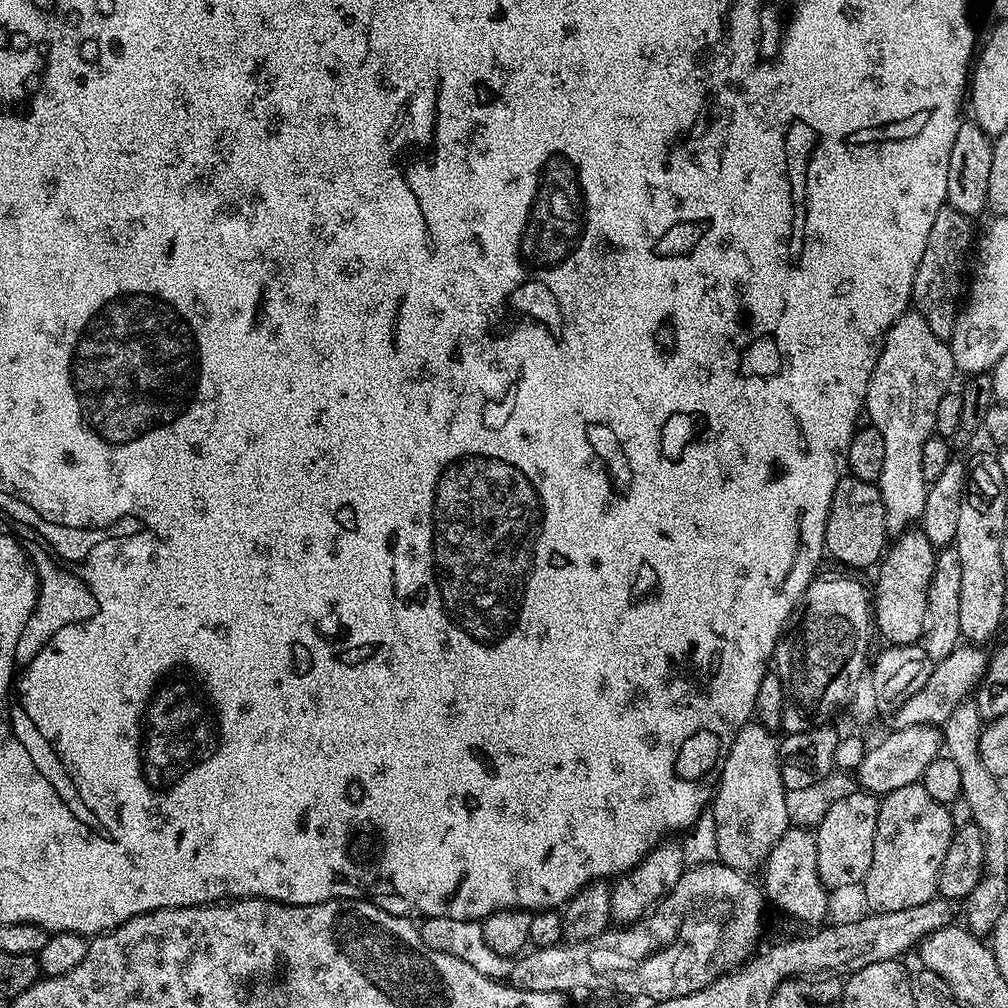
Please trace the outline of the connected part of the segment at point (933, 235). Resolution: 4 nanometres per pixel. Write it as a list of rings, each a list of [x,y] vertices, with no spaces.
[[[947,206],[938,210],[938,218],[934,218],[934,226],[930,226],[930,238],[926,238],[926,250],[922,250],[922,262],[918,262],[918,270],[914,274],[911,307],[922,318],[926,318],[926,326],[938,334],[938,338],[951,341],[956,325],[956,315],[962,307],[962,297],[966,292],[966,277],[970,272],[970,257],[974,252],[974,232],[972,236],[973,217],[962,214]]]

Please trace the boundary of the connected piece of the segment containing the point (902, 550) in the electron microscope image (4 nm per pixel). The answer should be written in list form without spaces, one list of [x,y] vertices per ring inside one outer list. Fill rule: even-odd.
[[[918,526],[899,533],[891,541],[879,565],[880,577],[874,592],[874,628],[888,639],[889,645],[914,644],[923,637],[926,622],[926,594],[930,590],[928,552],[932,549],[930,538]]]

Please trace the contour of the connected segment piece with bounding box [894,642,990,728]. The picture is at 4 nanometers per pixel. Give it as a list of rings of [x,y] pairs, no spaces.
[[[967,642],[961,643],[949,656],[935,661],[930,678],[926,678],[926,686],[911,696],[901,708],[894,713],[896,728],[922,726],[930,724],[943,726],[946,718],[954,714],[954,710],[963,700],[969,699],[970,693],[979,685],[988,665],[989,653],[983,647],[973,646]]]

